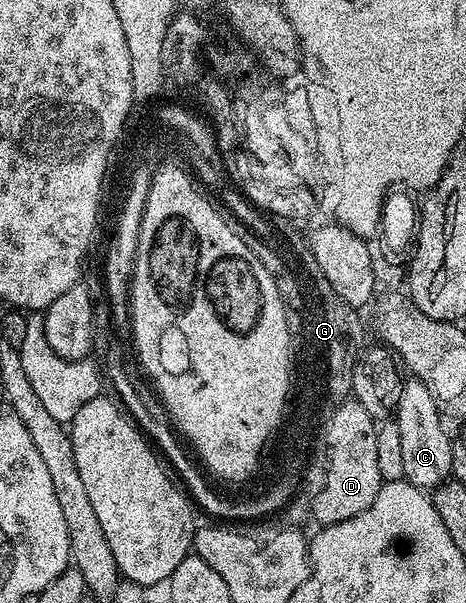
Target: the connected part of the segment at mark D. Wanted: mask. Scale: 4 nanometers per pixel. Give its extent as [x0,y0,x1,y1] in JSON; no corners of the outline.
[309,400,383,527]

